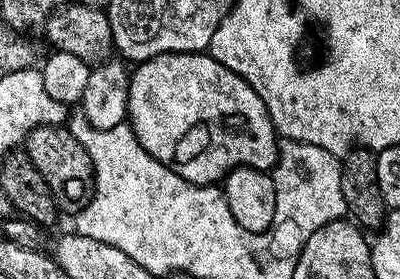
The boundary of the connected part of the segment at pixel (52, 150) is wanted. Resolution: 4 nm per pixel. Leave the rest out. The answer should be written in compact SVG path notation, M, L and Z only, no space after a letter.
M45 125L29 133L25 152L36 169L43 174L58 209L75 216L83 211L93 198L96 188L94 164L82 143L65 126Z

